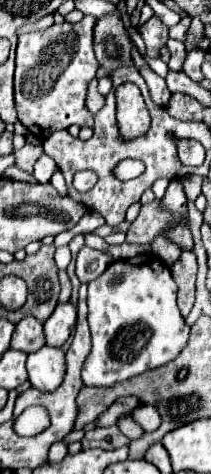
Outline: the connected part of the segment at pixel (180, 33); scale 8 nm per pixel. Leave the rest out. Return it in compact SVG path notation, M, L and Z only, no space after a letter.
M185 16L185 18L181 18L181 22L179 24L175 24L171 30L169 30L169 36L171 38L175 38L175 40L179 40L179 42L185 42L185 34L187 34L187 28L189 28L189 16Z

